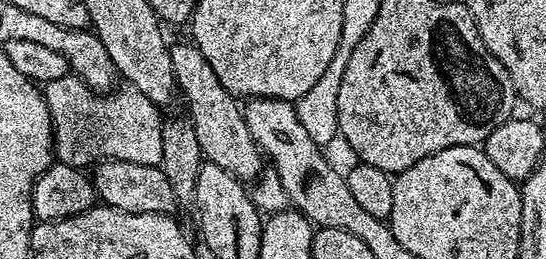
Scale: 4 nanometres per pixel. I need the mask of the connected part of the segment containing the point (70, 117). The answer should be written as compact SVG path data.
M74 75L53 79L42 86L43 98L47 100L51 116L51 132L55 135L53 153L58 164L83 169L106 159L162 166L165 117L159 114L162 113L160 106L137 89L122 88L100 95Z

